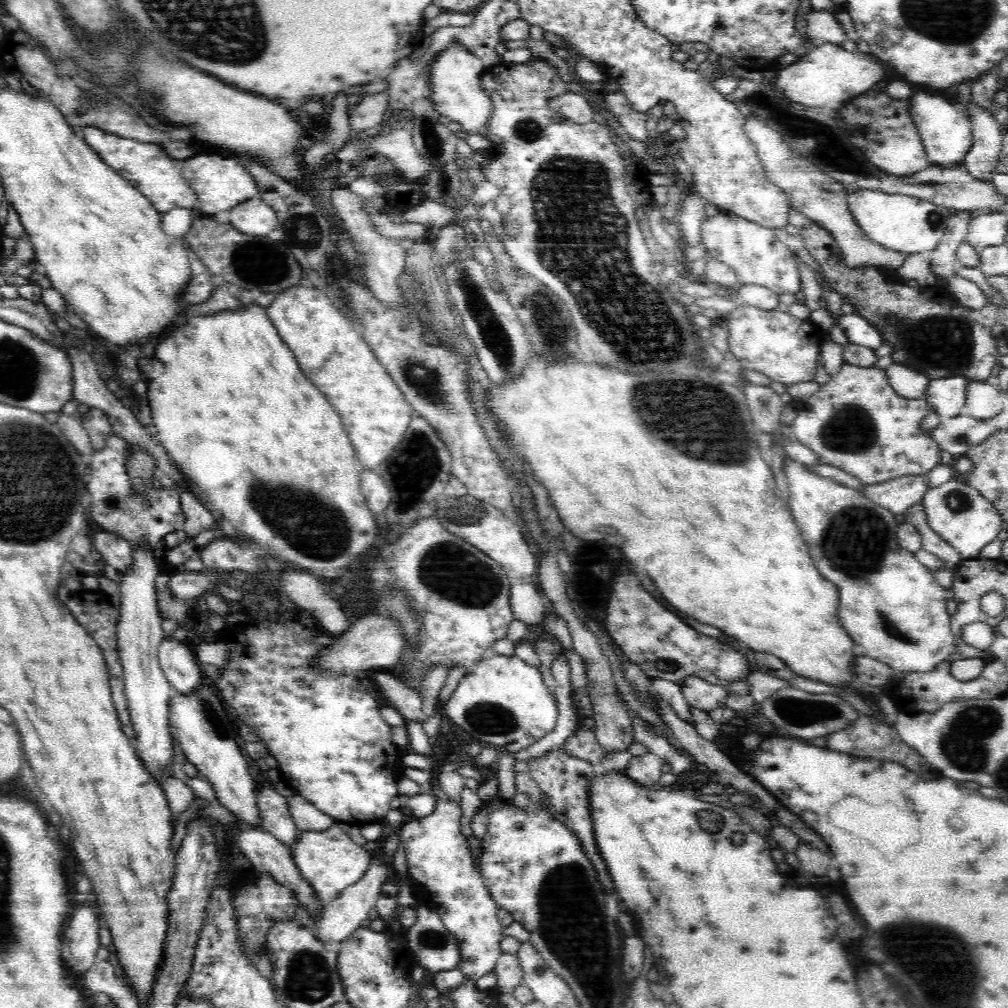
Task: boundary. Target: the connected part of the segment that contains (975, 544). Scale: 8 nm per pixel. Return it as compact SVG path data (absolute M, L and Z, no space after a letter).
M948 480L942 486L928 489L921 502L930 528L951 544L964 559L978 559L982 548L990 544L1004 528L995 506L966 482Z

